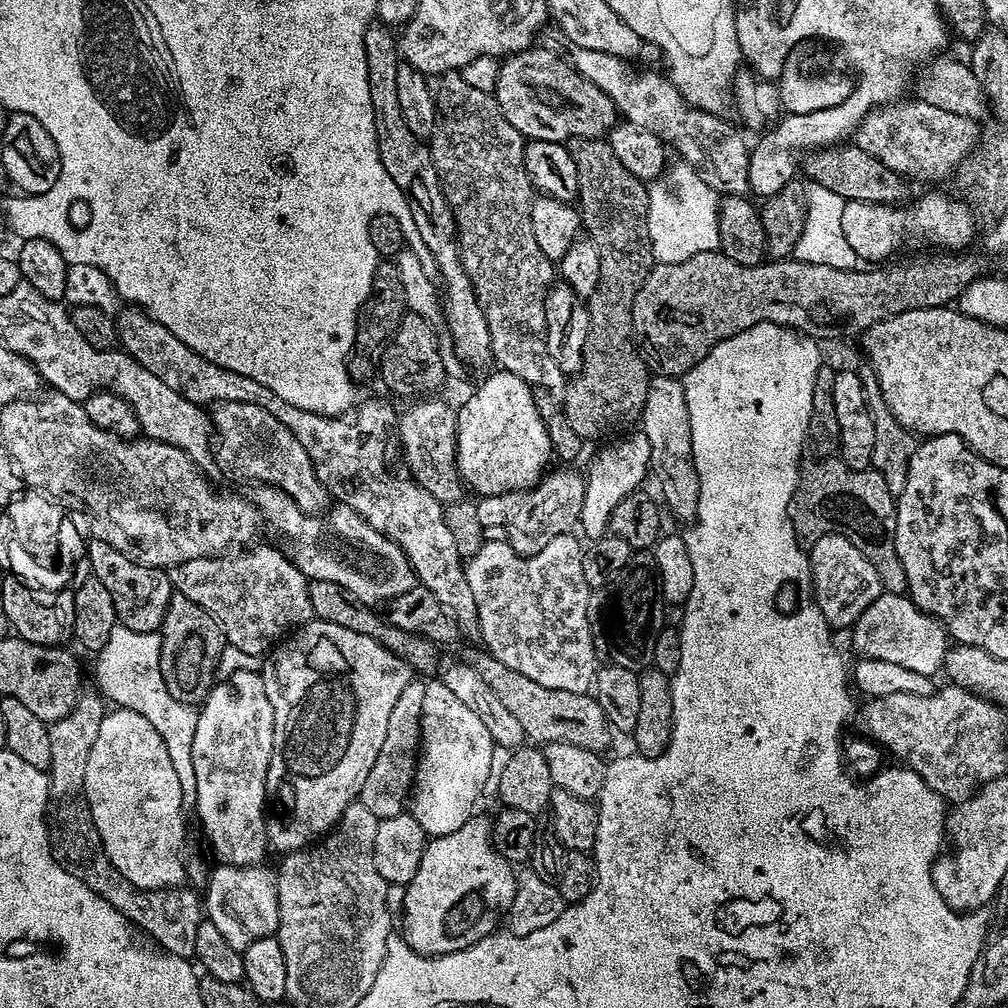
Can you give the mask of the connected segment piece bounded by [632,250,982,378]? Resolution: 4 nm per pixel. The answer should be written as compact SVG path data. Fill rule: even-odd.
M721 250L694 254L694 258L686 258L686 262L674 262L673 264L657 263L652 271L649 272L646 282L642 282L636 292L634 306L632 307L632 335L636 337L639 347L643 349L649 357L652 355L653 358L660 363L659 371L663 373L663 375L683 378L687 376L689 370L694 366L698 366L698 362L702 362L702 358L706 358L706 354L714 345L720 344L724 340L730 339L731 336L737 336L738 333L750 330L759 324L777 324L783 328L791 328L794 332L799 332L813 338L832 336L835 332L841 332L844 336L852 336L855 332L856 335L862 334L870 325L876 324L880 320L890 318L891 316L902 314L906 310L942 308L959 301L962 290L966 290L966 286L970 286L970 282L974 282L982 274L980 260L976 256L971 256L968 250L942 250L940 252L938 256L920 256L917 260L906 261L905 264L889 263L887 266L876 266L873 267L876 268L873 272L858 272L859 270L855 267L834 269L832 266L812 265L810 262L800 261L795 258L772 258L767 262L756 265L739 265L738 262L734 262L733 259L728 258Z

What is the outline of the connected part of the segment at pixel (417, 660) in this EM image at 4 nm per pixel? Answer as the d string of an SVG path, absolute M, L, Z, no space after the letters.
M313 580L309 583L308 593L310 594L310 606L315 619L325 620L338 626L346 626L358 634L366 634L370 638L374 638L383 648L405 660L413 673L424 674L420 672L434 671L432 673L435 673L437 671L436 651L438 651L438 645L434 641L427 640L426 637L422 637L417 633L408 633L406 630L392 625L381 613L380 616L376 613L377 609L373 605L365 604L357 596L350 594L350 590L346 590L334 582Z

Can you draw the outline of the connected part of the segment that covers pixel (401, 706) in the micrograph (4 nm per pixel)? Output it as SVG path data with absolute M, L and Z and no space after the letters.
M413 678L402 689L398 703L390 714L390 723L386 725L386 738L382 741L382 750L378 750L378 758L370 774L366 774L366 782L362 782L358 802L370 810L376 819L381 821L397 816L405 811L406 801L412 791L412 783L416 774L417 757L420 754L422 722L422 701L425 699L426 683L423 679Z

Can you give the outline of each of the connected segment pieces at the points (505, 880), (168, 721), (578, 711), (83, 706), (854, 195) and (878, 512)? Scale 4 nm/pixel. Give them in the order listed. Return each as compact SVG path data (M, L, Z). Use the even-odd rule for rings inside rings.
M482 816L479 824L469 822L460 831L446 834L443 838L432 838L424 845L422 862L414 878L403 889L404 892L404 936L403 943L410 944L415 952L423 956L443 957L451 952L463 952L469 944L479 944L485 936L493 935L496 923L501 923L508 906L514 902L516 872L494 854L492 847L492 825L489 817Z
M118 626L110 634L110 642L106 642L104 649L98 653L97 660L100 660L96 664L96 680L101 688L99 691L111 703L113 700L116 708L142 714L142 718L146 718L146 722L150 722L150 726L162 734L170 762L174 762L174 770L178 770L180 777L187 777L192 770L194 730L198 726L200 713L193 705L183 704L174 698L174 694L170 694L170 690L166 690L160 665L159 632L135 632Z
M479 651L466 656L466 662L489 684L495 697L522 722L525 741L536 746L566 742L599 752L609 746L612 727L601 704L591 693L538 686L538 682L530 682L526 674L518 674L518 670L510 670L506 662L498 662L498 658L494 658L491 652Z
M85 691L78 698L74 710L70 710L70 714L66 714L61 720L53 722L48 730L52 767L46 784L47 795L72 796L69 800L62 801L53 812L51 809L50 819L46 824L46 836L50 841L55 863L63 871L74 874L74 878L82 881L85 888L94 890L95 896L100 897L111 911L131 922L137 929L140 927L142 931L149 932L157 940L155 943L169 957L191 961L196 955L194 937L198 935L198 926L202 919L201 897L192 890L188 890L185 896L179 896L176 888L134 886L134 882L127 880L109 862L104 847L100 844L100 835L92 821L88 803L83 798L86 758L90 758L90 746L94 746L94 738L98 738L98 726L102 726L102 718L106 715L105 697L93 692Z
M841 142L808 152L802 160L802 172L811 183L826 186L846 201L900 206L909 199L909 181L889 166L884 165L878 158L872 157L866 150L856 147L852 142Z
M812 458L800 465L800 477L796 483L796 489L792 495L792 501L788 507L788 517L792 523L792 529L801 548L810 550L818 538L822 538L831 532L841 532L852 540L862 554L874 566L874 570L880 576L880 587L885 593L902 596L907 593L906 570L902 570L902 558L898 558L896 549L896 501L897 497L886 486L886 478L878 474L875 468L866 470L854 470L847 468L838 458Z

